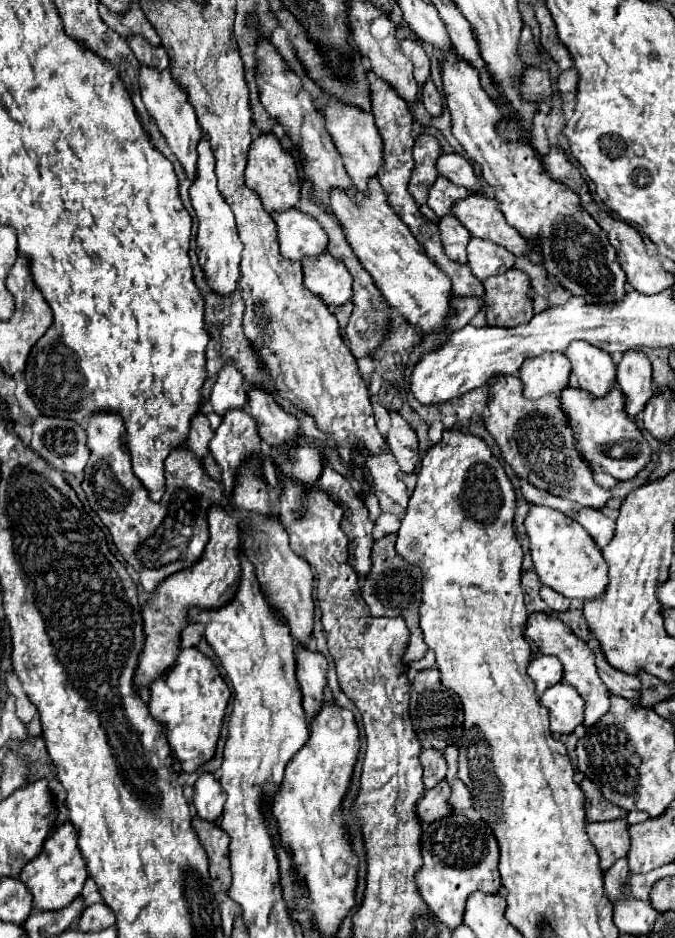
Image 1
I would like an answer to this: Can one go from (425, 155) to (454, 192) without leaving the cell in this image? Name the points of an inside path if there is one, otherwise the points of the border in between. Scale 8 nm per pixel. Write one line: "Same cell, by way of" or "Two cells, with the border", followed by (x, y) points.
Two cells, with the border (439, 219), (427, 205), (427, 199), (428, 192), (440, 174)

